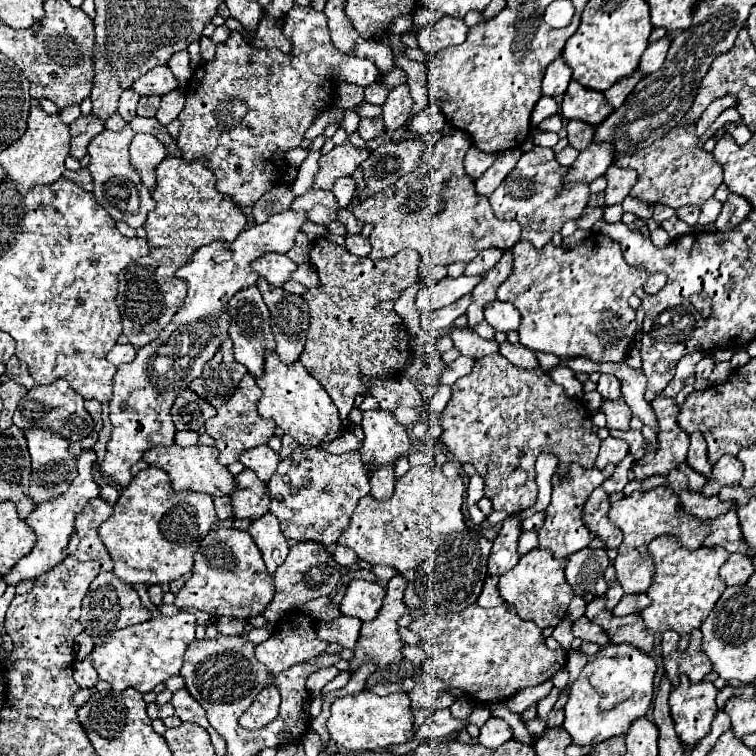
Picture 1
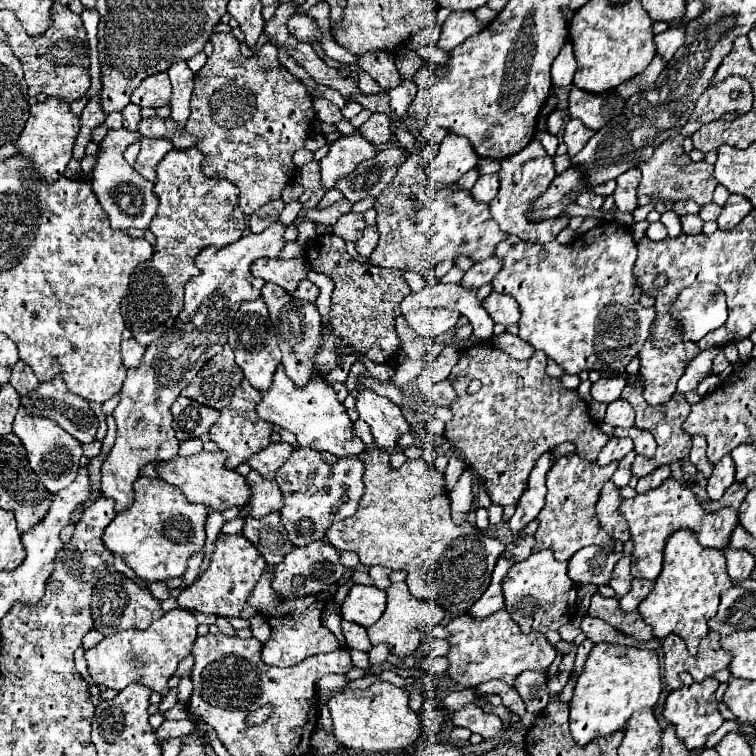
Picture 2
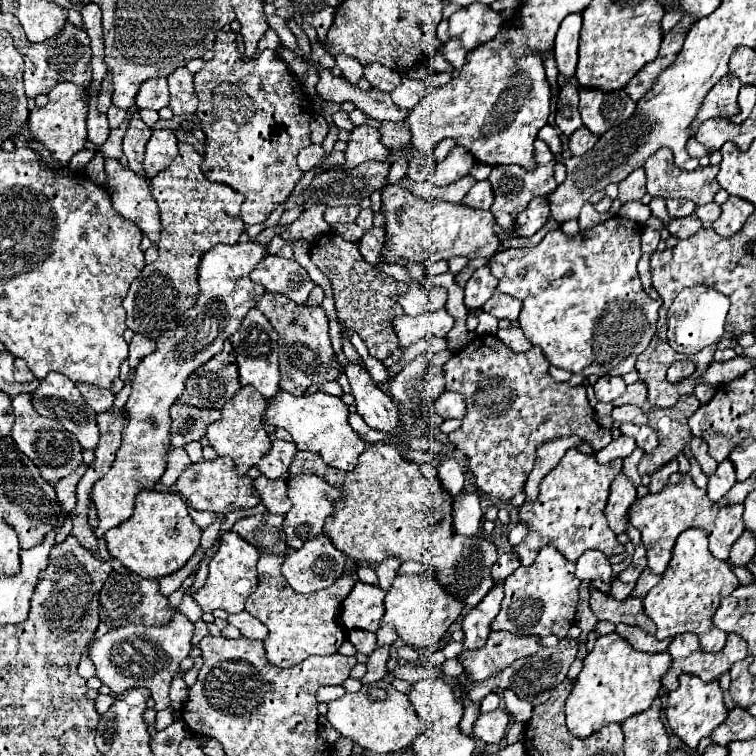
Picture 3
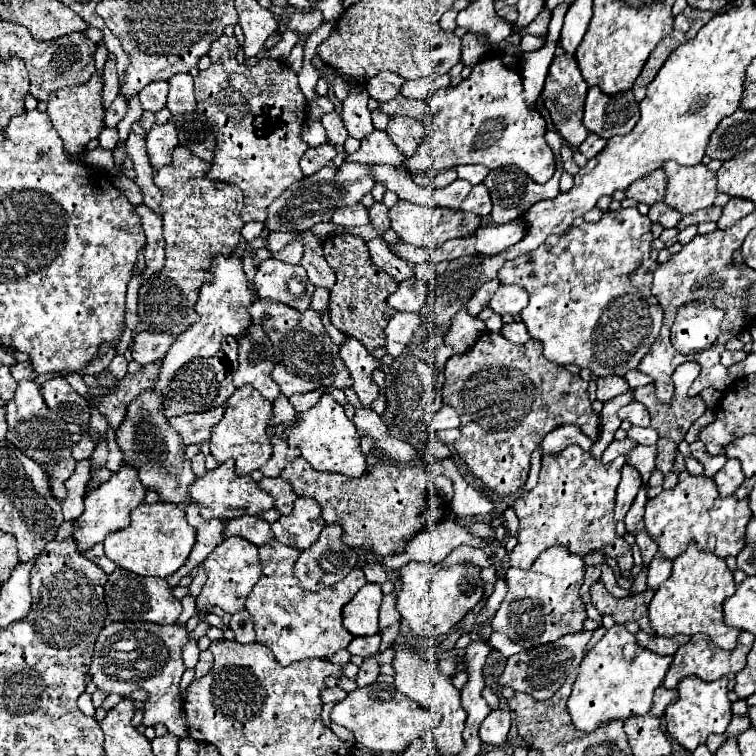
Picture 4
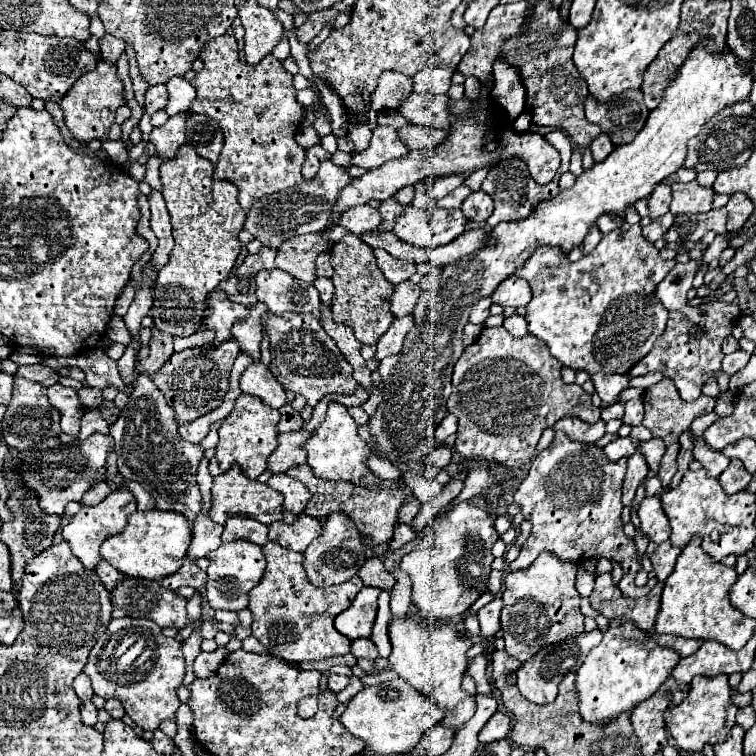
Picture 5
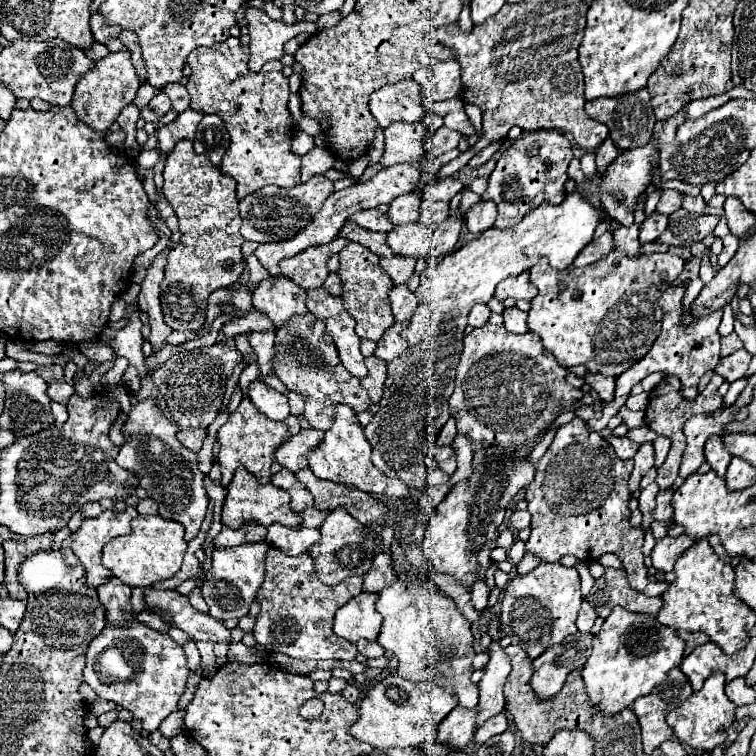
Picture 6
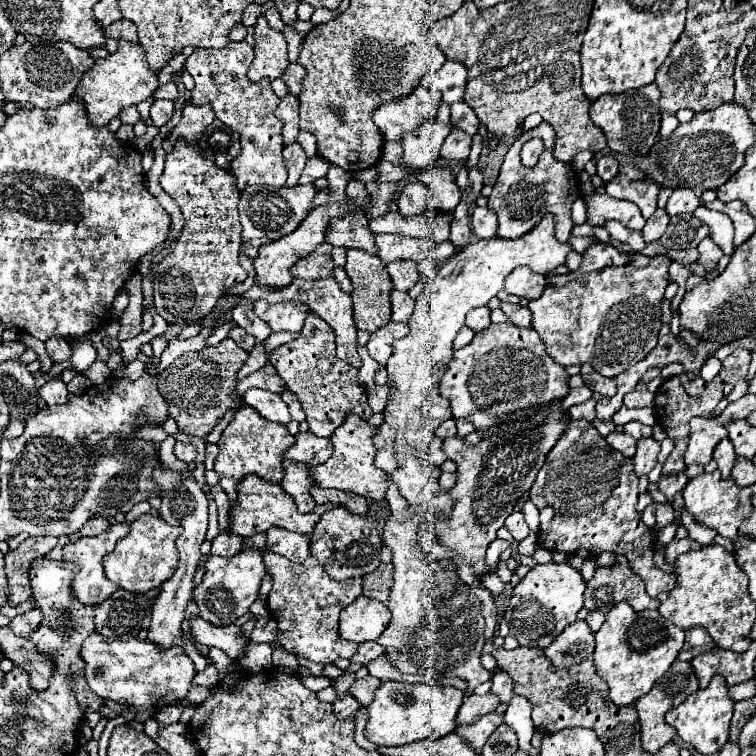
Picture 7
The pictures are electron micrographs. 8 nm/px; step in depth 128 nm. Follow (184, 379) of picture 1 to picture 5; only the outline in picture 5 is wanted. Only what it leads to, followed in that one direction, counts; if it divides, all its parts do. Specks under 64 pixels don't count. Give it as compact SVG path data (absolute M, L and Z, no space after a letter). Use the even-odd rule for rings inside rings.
M212 292L210 294L210 306L212 306L210 308L212 314L204 322L206 322L208 330L216 332L216 344L220 344L232 336L230 334L232 324L240 322L248 314L248 308L242 304L230 302L224 292ZM122 486L118 492L112 492L104 502L100 502L98 506L82 506L80 512L76 516L72 516L72 520L62 528L62 538L70 544L74 556L78 556L82 560L82 564L88 570L94 570L96 564L100 562L100 552L98 548L102 546L102 542L114 534L120 534L126 528L126 518L130 514L136 512L136 500L130 494L130 490L126 486Z

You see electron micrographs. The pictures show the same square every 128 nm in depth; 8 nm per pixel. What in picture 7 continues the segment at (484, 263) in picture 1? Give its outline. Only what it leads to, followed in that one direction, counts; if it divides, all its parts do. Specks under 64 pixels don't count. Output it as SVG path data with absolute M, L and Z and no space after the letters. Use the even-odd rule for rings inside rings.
M480 306L480 308L474 308L466 314L466 326L474 332L480 332L480 330L486 330L490 326L490 308L488 306Z

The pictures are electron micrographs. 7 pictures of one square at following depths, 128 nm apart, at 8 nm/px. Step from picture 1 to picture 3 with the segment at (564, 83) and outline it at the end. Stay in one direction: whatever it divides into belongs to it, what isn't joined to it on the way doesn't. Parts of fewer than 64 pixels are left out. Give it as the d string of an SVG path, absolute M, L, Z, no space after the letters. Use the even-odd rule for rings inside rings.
M570 14L560 24L560 30L556 34L554 52L556 52L556 64L564 78L572 78L578 64L578 38L582 28L582 14Z

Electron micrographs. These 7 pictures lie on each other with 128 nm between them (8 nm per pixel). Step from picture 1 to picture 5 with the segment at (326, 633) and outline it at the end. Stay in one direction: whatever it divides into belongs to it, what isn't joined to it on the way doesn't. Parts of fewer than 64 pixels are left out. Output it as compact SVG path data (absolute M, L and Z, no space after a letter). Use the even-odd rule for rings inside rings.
M370 638L354 640L352 642L352 654L356 658L370 658L370 660L378 658L378 650L376 650L376 646L374 646L374 642Z

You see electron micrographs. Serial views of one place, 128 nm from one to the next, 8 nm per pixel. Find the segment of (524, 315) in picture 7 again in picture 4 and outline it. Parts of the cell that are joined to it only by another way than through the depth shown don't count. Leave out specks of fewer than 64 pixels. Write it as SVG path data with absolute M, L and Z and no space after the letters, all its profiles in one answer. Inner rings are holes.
M512 322L502 326L502 334L512 342L512 344L524 344L530 340L530 334L524 326L524 322Z

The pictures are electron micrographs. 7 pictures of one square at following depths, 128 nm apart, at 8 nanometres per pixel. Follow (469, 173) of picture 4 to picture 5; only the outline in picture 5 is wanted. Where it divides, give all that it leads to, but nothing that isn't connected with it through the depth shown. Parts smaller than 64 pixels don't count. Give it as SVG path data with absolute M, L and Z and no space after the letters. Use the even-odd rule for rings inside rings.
M480 168L480 170L472 172L472 174L464 180L464 184L466 184L468 188L472 188L472 190L480 190L480 186L482 186L486 174L488 174L488 168Z

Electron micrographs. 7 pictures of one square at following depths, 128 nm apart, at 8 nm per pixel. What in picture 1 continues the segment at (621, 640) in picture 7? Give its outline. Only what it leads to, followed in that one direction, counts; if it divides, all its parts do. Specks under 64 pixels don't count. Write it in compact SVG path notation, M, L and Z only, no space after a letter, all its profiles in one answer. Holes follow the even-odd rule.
M608 644L588 656L588 664L570 686L570 696L564 706L564 728L578 746L594 746L614 736L626 734L630 724L644 716L654 698L656 660L640 652L632 644Z

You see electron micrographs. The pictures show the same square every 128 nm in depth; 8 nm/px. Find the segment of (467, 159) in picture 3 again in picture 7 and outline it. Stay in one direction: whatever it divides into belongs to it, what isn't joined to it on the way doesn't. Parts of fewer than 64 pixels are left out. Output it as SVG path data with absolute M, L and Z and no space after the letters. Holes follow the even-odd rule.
M432 166L425 168L418 175L418 180L428 189L428 208L438 212L452 212L456 204L460 202L460 190L454 180L454 174L450 168L444 166Z

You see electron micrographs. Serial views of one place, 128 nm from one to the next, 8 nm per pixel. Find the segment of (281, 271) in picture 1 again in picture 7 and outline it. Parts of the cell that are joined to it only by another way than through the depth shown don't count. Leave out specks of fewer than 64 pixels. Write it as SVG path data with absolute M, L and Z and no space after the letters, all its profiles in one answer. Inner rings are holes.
M258 300L254 302L254 312L272 328L272 332L300 332L308 316L308 308L298 302L268 304L266 300Z

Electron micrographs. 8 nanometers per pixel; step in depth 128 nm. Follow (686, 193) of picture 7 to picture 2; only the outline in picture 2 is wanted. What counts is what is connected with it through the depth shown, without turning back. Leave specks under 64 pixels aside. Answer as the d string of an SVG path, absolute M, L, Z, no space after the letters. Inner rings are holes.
M632 168L628 172L624 172L622 176L616 178L618 186L614 190L614 200L616 200L616 208L622 212L634 212L638 208L638 196L636 196L636 188L640 184L640 170Z

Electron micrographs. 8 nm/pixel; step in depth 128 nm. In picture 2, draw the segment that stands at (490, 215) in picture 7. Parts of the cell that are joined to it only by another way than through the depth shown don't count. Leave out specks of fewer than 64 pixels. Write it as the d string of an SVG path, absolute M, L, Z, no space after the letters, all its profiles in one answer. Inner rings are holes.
M488 174L488 176L480 176L478 182L474 184L474 188L470 190L472 198L476 198L478 202L490 204L496 194L498 194L498 174Z

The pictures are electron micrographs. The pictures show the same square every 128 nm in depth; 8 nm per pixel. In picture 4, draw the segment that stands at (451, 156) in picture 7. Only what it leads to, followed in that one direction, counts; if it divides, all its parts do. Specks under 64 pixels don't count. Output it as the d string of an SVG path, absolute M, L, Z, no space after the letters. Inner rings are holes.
M396 116L388 122L386 134L390 136L390 140L398 146L398 150L402 154L412 156L420 144L420 140L424 140L424 136L428 136L428 124L414 120L414 118L406 118L406 116Z

